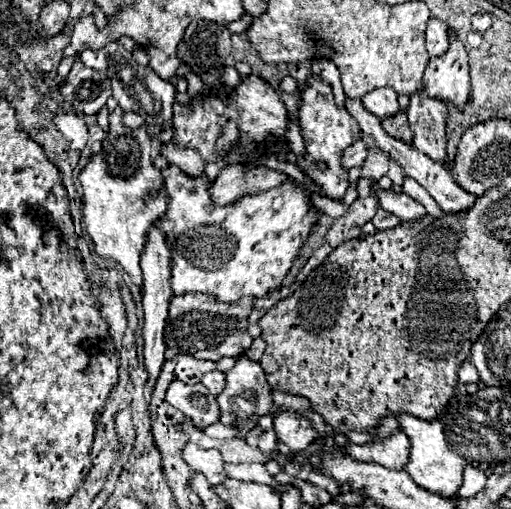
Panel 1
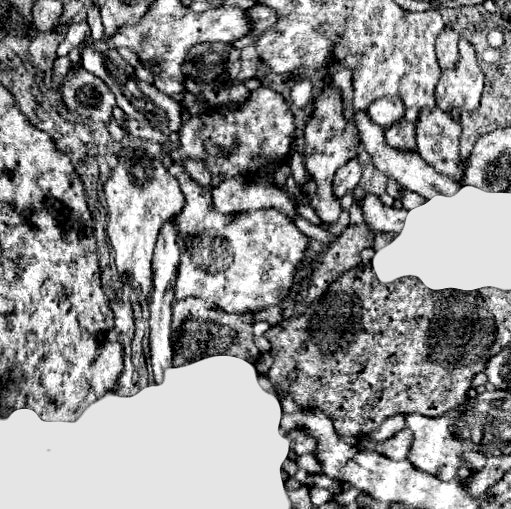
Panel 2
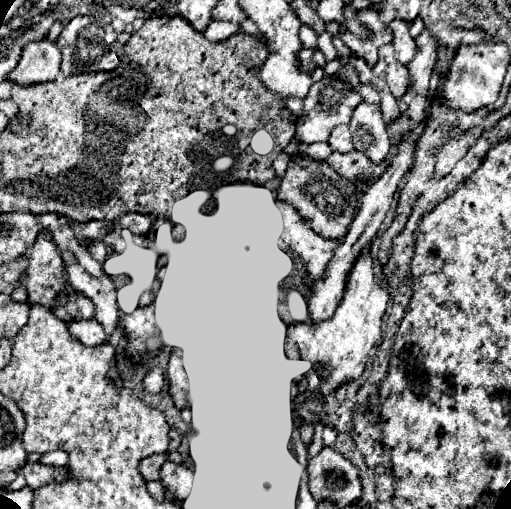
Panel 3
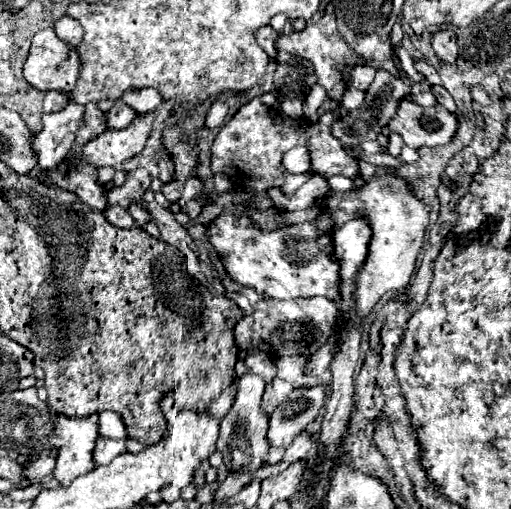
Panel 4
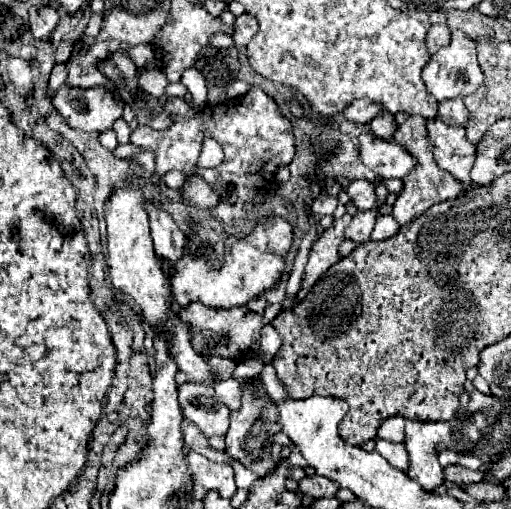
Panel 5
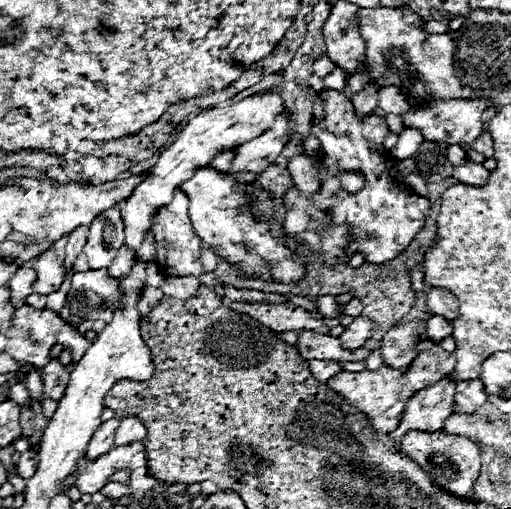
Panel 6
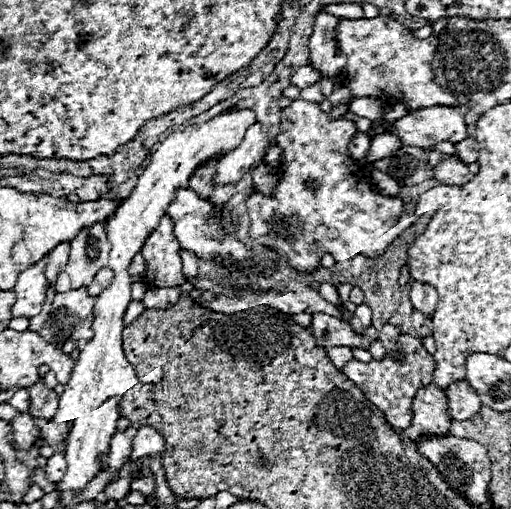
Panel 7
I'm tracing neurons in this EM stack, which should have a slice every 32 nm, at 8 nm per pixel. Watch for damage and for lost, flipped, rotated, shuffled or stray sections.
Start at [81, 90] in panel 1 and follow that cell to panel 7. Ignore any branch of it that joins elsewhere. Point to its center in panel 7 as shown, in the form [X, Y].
[323, 53]

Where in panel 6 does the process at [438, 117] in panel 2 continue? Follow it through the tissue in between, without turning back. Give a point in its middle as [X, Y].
[429, 407]

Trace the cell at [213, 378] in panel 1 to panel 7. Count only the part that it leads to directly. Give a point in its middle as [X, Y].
[101, 280]

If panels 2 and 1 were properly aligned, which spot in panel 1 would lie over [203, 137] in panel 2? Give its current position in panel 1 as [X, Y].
[194, 125]

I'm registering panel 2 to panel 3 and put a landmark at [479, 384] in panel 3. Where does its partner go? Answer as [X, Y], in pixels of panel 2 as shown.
[3, 237]

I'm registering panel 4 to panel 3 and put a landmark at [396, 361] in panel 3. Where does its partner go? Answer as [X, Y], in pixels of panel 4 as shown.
[457, 233]

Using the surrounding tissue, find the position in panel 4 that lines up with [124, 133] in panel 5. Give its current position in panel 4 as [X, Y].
[392, 147]

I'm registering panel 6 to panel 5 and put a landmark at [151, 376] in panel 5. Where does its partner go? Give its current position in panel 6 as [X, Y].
[116, 178]

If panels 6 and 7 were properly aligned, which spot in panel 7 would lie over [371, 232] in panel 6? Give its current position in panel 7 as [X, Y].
[336, 231]

